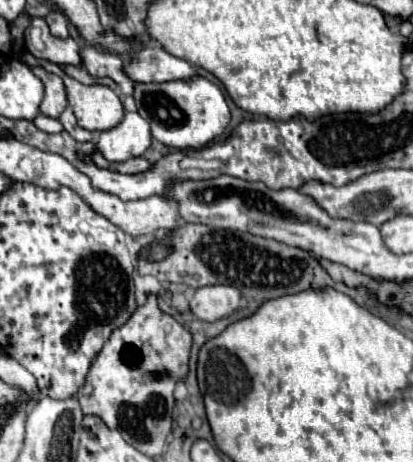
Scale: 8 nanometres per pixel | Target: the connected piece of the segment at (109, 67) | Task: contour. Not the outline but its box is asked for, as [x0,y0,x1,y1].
[82,46,134,96]

